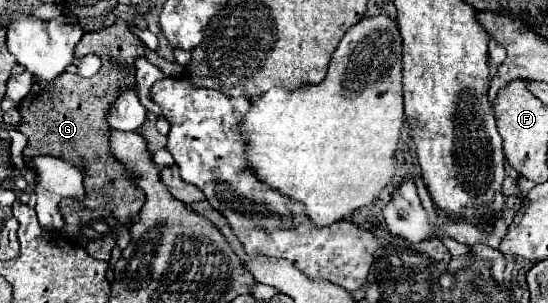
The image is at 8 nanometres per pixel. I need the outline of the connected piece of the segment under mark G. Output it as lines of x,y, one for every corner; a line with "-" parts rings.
121,18
117,24
105,30
85,34
105,34
103,42
97,36
85,36
85,46
103,60
101,70
91,78
77,74
61,74
55,80
33,78
31,92
19,102
17,108
21,114
17,130
27,136
23,158
51,154
75,164
79,170
85,168
85,200
61,200
59,204
59,210
65,218
61,232
69,238
77,238
81,226
89,226
91,220
101,220
103,214
115,214
121,224
129,226
131,216
135,216
145,202
145,192
133,182
133,178
129,178
127,168
113,156
109,148
111,126
107,124
107,112
113,100
117,100
117,96
127,88
137,90
135,60
145,56
145,46
129,32
127,22

